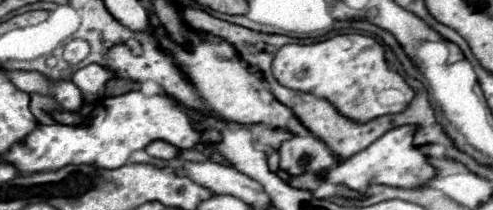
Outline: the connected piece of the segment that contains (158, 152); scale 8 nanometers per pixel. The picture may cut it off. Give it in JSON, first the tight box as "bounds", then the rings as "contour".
{"bounds":[146,141,178,161],"contour":[[[152,141],[148,147],[146,147],[146,153],[154,159],[164,159],[164,161],[170,161],[178,155],[178,149],[164,143],[164,141]]]}

